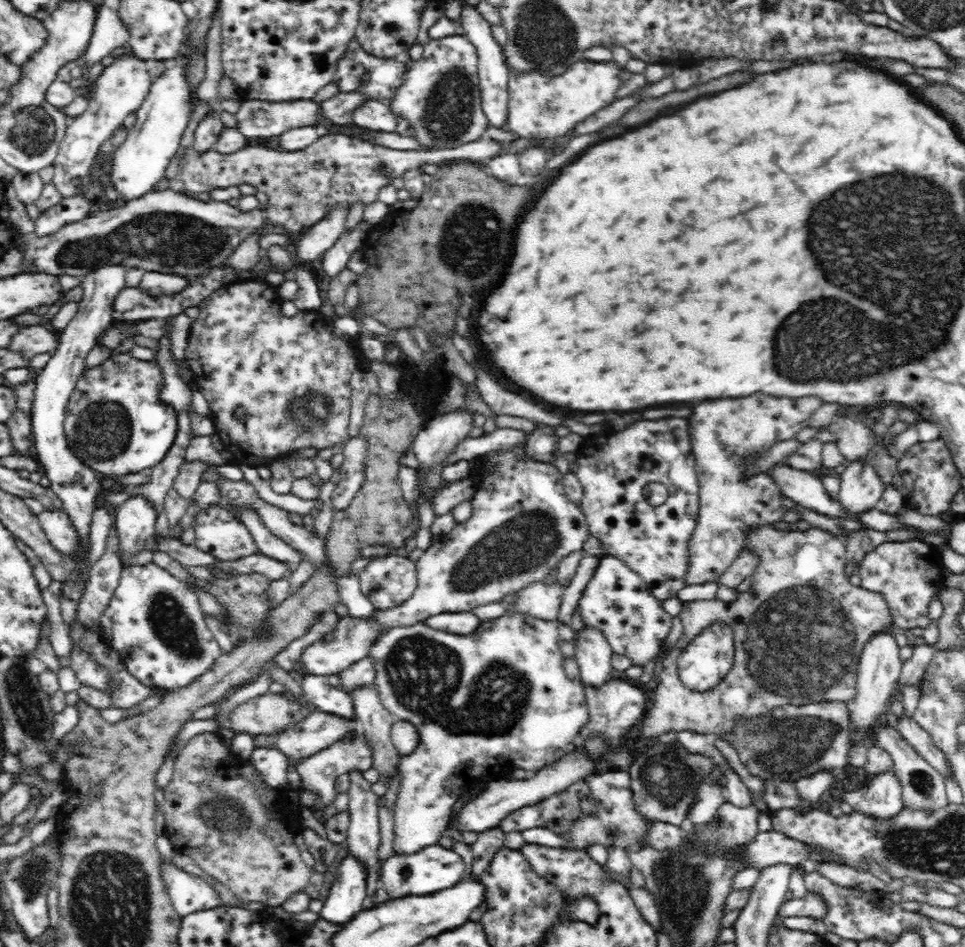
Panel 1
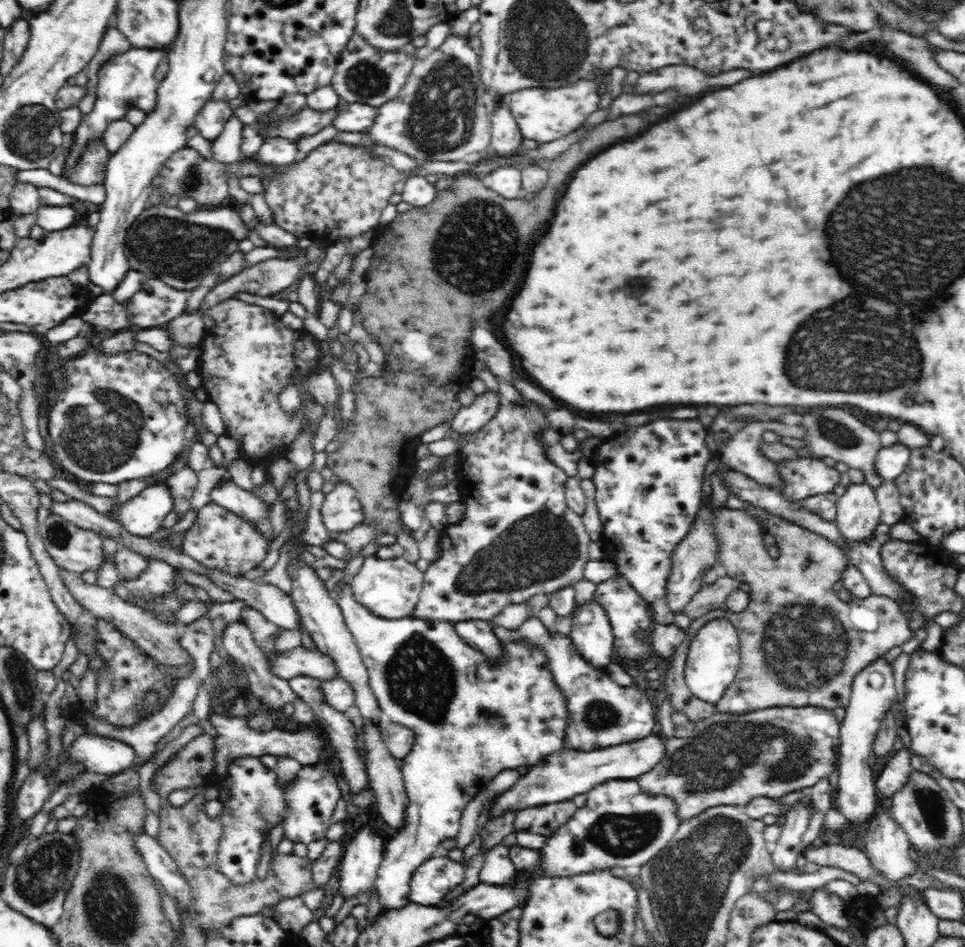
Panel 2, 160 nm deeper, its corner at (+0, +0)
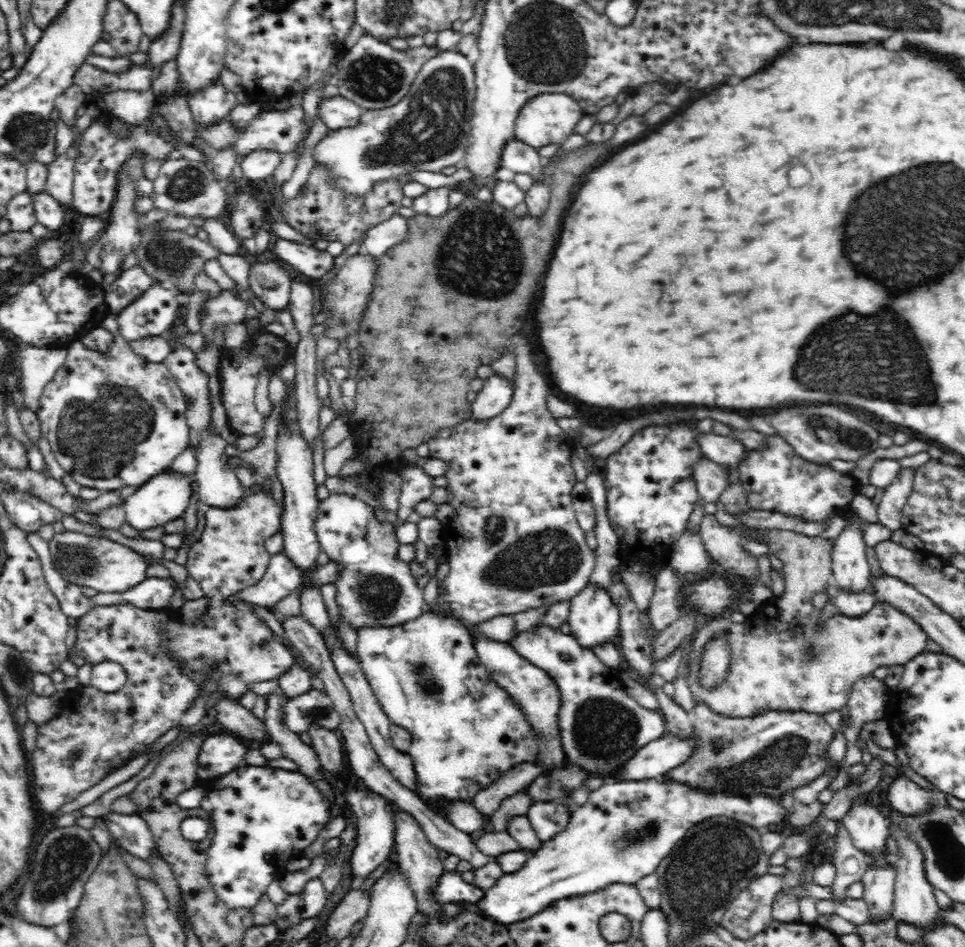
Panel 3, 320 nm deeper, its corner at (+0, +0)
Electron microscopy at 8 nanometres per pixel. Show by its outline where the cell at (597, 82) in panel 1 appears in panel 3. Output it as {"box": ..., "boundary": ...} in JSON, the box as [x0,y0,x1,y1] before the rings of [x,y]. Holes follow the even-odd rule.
{"box":[515,93,585,150],"boundary":[[[542,93],[531,97],[519,112],[515,124],[515,138],[518,141],[540,150],[548,144],[560,144],[564,142],[573,132],[580,119],[585,113],[580,102],[566,93]]]}

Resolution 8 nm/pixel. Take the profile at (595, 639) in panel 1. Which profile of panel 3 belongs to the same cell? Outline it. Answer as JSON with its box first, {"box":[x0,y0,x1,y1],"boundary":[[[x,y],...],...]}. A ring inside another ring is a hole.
{"box":[567,582,619,648],"boundary":[[[589,582],[569,600],[567,623],[571,635],[584,648],[600,646],[612,640],[619,629],[619,608],[605,588]]]}

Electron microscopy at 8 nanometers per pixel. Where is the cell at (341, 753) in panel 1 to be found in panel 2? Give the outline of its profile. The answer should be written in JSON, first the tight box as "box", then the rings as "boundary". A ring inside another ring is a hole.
{"box":[218,757,341,885],"boundary":[[[238,757],[226,772],[230,796],[222,804],[228,807],[230,822],[225,827],[224,838],[218,847],[220,871],[233,885],[255,880],[262,856],[262,844],[271,831],[281,826],[284,838],[293,844],[310,844],[324,839],[332,813],[341,799],[340,788],[326,763],[303,766],[288,783],[279,783],[274,769],[264,766],[259,757]]]}

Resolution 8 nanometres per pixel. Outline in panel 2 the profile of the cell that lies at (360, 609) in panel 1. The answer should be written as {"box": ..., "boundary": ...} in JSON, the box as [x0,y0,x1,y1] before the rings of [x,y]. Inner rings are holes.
{"box":[336,584,569,913],"boundary":[[[350,584],[344,586],[336,601],[360,649],[368,684],[379,708],[388,720],[408,728],[415,735],[413,747],[402,759],[401,766],[410,800],[405,818],[407,823],[386,841],[385,854],[373,882],[380,912],[386,913],[387,910],[402,909],[414,903],[408,895],[408,888],[415,869],[432,857],[443,840],[456,839],[462,812],[483,787],[488,786],[503,770],[531,768],[542,762],[545,756],[563,749],[569,708],[565,694],[551,678],[549,658],[544,650],[528,644],[525,638],[502,641],[500,660],[493,665],[482,652],[474,650],[461,639],[450,621],[412,616],[396,620],[378,617],[358,603]]]}

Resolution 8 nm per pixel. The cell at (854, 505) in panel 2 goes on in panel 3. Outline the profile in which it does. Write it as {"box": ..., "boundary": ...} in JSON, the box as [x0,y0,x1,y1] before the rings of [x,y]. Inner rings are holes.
{"box":[830,513,871,593],"boundary":[[[852,513],[840,536],[833,541],[830,566],[833,568],[833,579],[830,587],[860,593],[871,585],[870,565],[866,558],[868,546],[858,529],[858,523],[862,522],[858,514]]]}

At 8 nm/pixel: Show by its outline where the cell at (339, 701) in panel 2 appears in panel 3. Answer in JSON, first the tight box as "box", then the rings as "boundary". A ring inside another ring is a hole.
{"box":[280,690,341,737],"boundary":[[[318,690],[288,698],[280,711],[287,730],[299,737],[303,733],[309,735],[312,728],[333,732],[341,724],[340,715],[334,711],[331,699]]]}

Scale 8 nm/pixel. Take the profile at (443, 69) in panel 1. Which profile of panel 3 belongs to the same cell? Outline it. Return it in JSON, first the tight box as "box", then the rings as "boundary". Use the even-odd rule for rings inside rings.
{"box":[312,51,475,198],"boundary":[[[442,51],[424,63],[409,88],[408,94],[388,108],[365,110],[356,126],[332,130],[312,151],[315,166],[324,167],[329,174],[329,186],[345,196],[364,198],[380,181],[400,180],[402,176],[418,171],[439,172],[446,166],[458,166],[463,162],[469,147],[472,112],[475,99],[475,70],[466,56],[456,52]]]}

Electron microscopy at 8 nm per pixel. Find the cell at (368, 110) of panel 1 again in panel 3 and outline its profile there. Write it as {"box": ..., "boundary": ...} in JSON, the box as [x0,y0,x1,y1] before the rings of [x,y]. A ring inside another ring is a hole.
{"box":[317,94,364,130],"boundary":[[[339,94],[330,98],[322,97],[317,111],[318,118],[326,127],[338,130],[356,126],[360,122],[364,109]]]}

